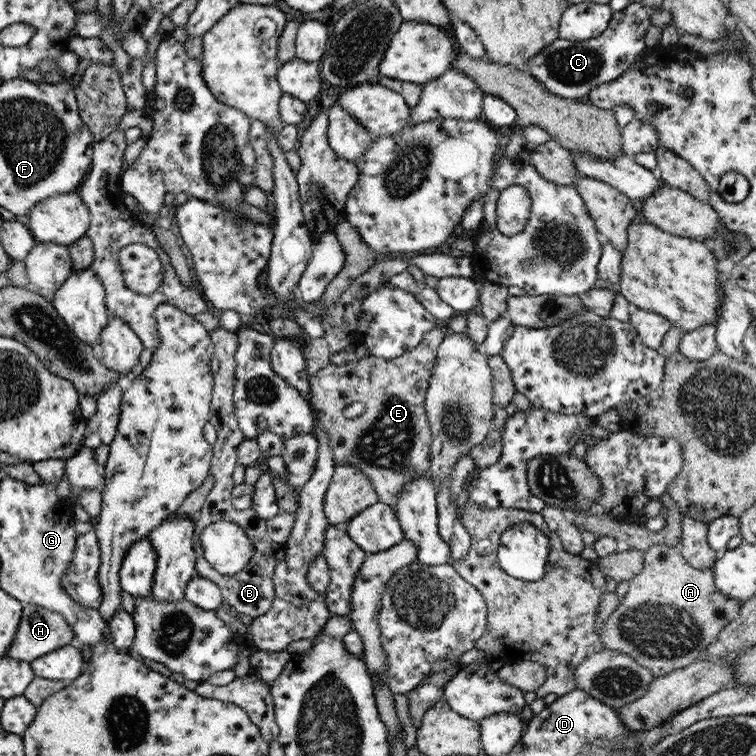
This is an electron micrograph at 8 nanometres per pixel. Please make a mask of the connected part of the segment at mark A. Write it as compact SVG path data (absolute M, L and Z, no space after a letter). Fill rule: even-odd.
M653 545L644 553L644 568L629 583L629 590L620 599L620 605L605 621L599 634L605 649L627 654L638 664L659 677L697 661L698 656L718 638L724 626L728 626L741 612L743 602L720 593L714 585L712 568L696 569L688 564L678 548L668 545Z

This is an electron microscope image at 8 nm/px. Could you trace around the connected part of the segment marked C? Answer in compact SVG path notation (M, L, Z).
M631 2L624 10L612 14L608 28L600 36L580 42L558 37L528 62L528 70L556 96L574 101L584 98L592 88L623 76L626 70L630 70L650 51L644 41L650 24L650 10Z

